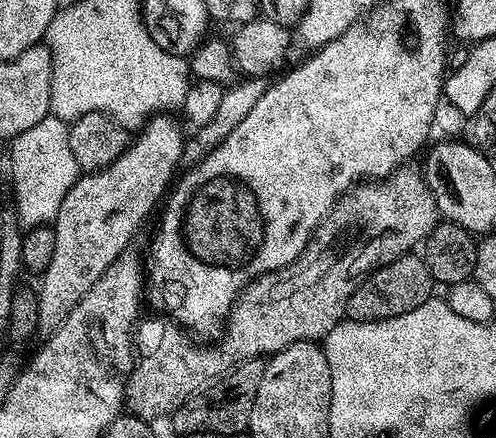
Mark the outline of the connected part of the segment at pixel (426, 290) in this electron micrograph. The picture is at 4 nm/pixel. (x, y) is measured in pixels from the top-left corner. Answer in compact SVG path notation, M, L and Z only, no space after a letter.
M416 253L403 255L390 261L390 265L376 268L361 282L348 302L347 318L356 323L373 323L386 321L390 317L402 317L402 313L410 313L410 309L418 309L418 305L433 298L432 287L434 280L423 258Z

